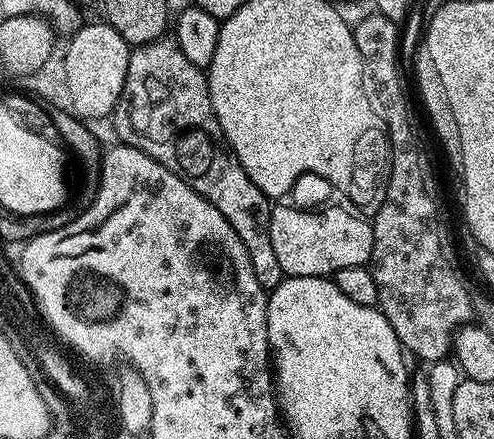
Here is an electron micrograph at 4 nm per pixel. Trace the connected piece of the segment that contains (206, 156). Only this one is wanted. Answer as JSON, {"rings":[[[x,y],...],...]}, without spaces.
{"rings":[[[161,39],[151,41],[145,45],[135,46],[128,55],[128,70],[126,71],[126,83],[122,87],[122,95],[116,104],[116,112],[111,116],[114,127],[117,129],[119,140],[125,145],[134,147],[150,159],[162,163],[174,175],[178,175],[202,199],[209,201],[218,211],[222,211],[222,219],[234,227],[238,239],[246,247],[250,255],[250,263],[254,271],[254,279],[265,291],[276,288],[278,282],[283,281],[285,274],[282,267],[278,267],[278,259],[274,256],[274,246],[270,243],[270,215],[273,206],[270,198],[246,175],[242,163],[238,163],[236,156],[232,154],[232,148],[224,138],[222,127],[216,118],[214,107],[210,103],[210,91],[205,70],[198,68],[176,46],[175,40]]]}

